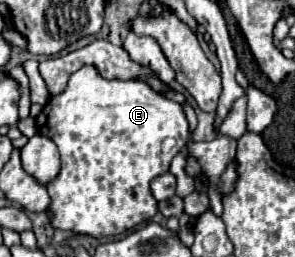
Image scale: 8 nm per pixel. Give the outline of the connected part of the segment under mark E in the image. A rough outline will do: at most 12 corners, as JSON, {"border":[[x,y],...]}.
{"border":[[75,71],[35,121],[61,153],[51,227],[95,239],[157,213],[191,141],[143,81]]}

